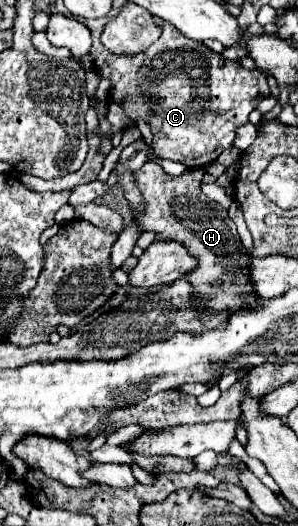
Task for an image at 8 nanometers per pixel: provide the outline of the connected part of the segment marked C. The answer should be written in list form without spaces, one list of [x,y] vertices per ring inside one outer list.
[[[155,19],[161,23],[163,33],[159,37],[159,43],[153,43],[147,47],[147,51],[139,55],[115,56],[102,44],[92,44],[91,56],[94,66],[103,77],[109,77],[113,81],[111,85],[111,97],[109,97],[109,111],[129,109],[121,107],[115,101],[111,101],[117,95],[131,99],[131,127],[137,125],[137,119],[147,119],[151,125],[151,131],[155,135],[153,145],[149,147],[149,157],[161,157],[175,163],[183,163],[187,169],[193,167],[207,167],[209,163],[217,161],[217,157],[233,145],[235,129],[245,125],[249,119],[249,113],[257,107],[257,103],[263,97],[269,97],[269,83],[265,75],[259,75],[259,71],[247,71],[237,61],[225,61],[219,53],[209,51],[199,41],[187,39],[185,35],[179,35],[175,27],[169,23],[163,23],[163,19]]]

